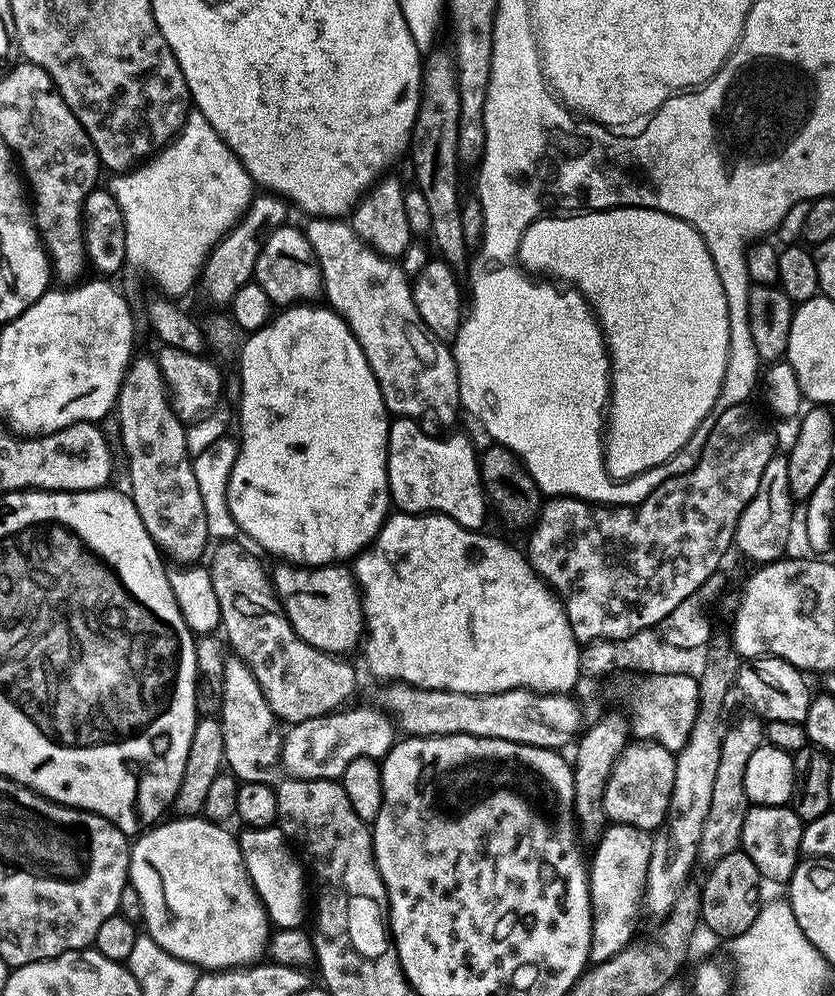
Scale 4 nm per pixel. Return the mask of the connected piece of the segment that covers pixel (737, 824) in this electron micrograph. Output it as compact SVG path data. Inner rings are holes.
M747 714L737 724L727 725L726 731L720 737L720 757L718 770L714 773L714 791L710 798L710 811L706 813L706 826L702 826L702 842L698 846L698 860L701 865L717 864L726 854L740 848L742 838L742 822L746 822L749 810L744 779L746 766L754 750L766 743L764 739L765 721L755 714Z

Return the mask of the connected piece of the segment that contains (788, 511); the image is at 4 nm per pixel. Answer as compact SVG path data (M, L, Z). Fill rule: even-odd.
M777 454L770 458L770 463L766 465L766 470L762 473L762 478L758 482L758 494L750 498L746 510L738 518L736 527L736 539L734 541L735 551L740 551L748 560L753 560L753 565L763 566L772 563L773 560L779 560L785 555L788 548L788 539L792 536L792 507L794 501L790 492L790 478L786 475L786 466L788 465L787 455Z

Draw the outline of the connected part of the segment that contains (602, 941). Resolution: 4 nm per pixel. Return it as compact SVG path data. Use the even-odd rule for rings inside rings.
M609 823L595 841L596 853L590 856L588 897L592 903L592 929L588 958L601 964L625 951L636 932L636 919L642 916L646 870L650 870L652 832L638 826Z

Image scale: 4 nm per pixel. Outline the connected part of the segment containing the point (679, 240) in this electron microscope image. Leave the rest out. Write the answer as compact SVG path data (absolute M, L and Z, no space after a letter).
M602 208L599 210L584 210L579 214L560 214L564 216L548 216L541 215L539 220L535 220L526 230L526 234L522 234L522 242L520 243L519 261L521 268L529 273L545 272L545 277L555 278L557 281L563 282L568 286L575 286L580 293L583 294L585 300L591 306L596 318L600 322L600 328L604 331L606 343L608 346L608 354L612 361L612 390L610 393L610 411L606 416L606 455L604 457L604 465L606 470L612 475L613 480L627 482L634 479L638 474L654 470L658 466L662 466L667 460L672 460L674 454L681 452L686 446L686 442L690 442L690 438L695 436L698 426L704 420L709 419L713 415L716 403L718 402L718 394L722 390L722 378L726 374L726 358L728 357L728 347L730 346L730 318L728 317L728 307L726 306L726 290L722 290L722 278L718 278L718 270L714 270L714 258L710 258L710 250L706 250L706 242L698 234L698 230L694 230L686 222L682 222L678 218L674 218L665 212L659 212L653 208Z

